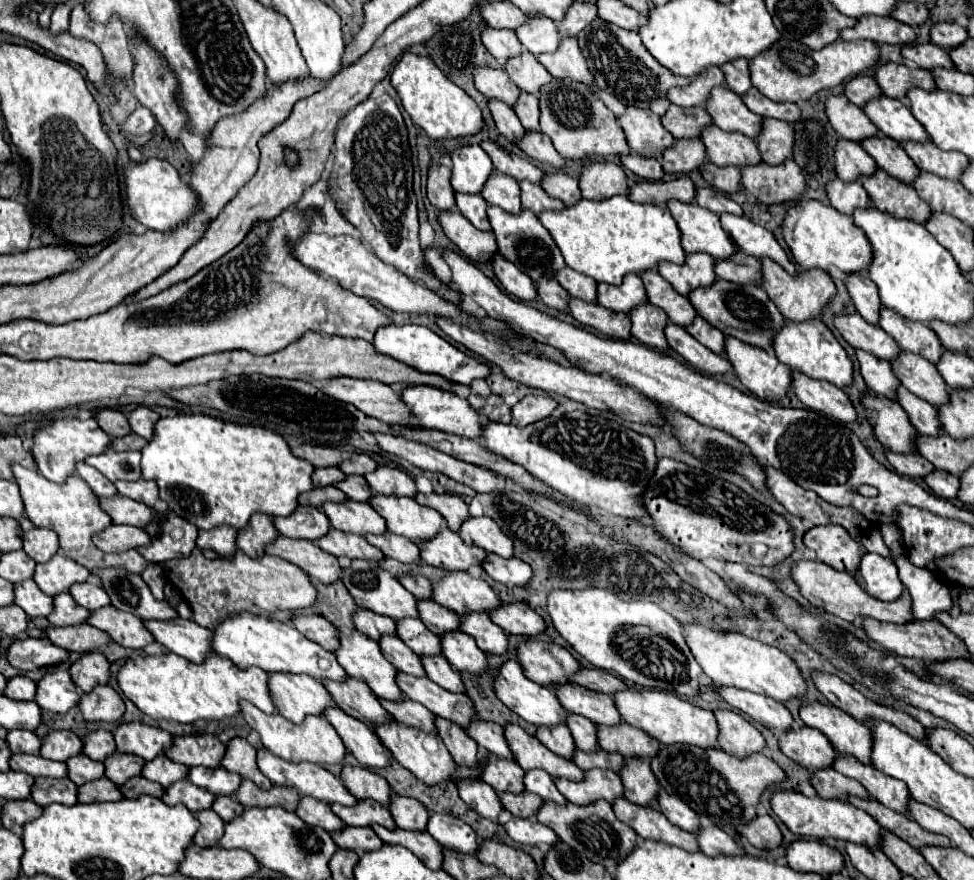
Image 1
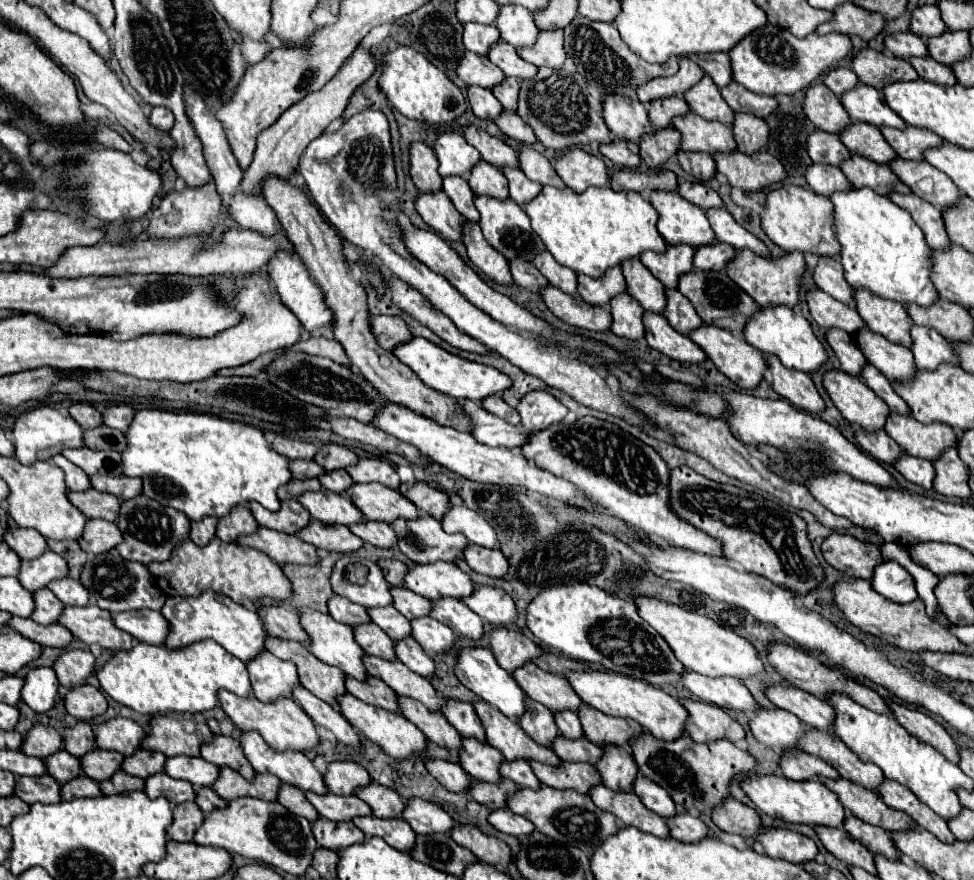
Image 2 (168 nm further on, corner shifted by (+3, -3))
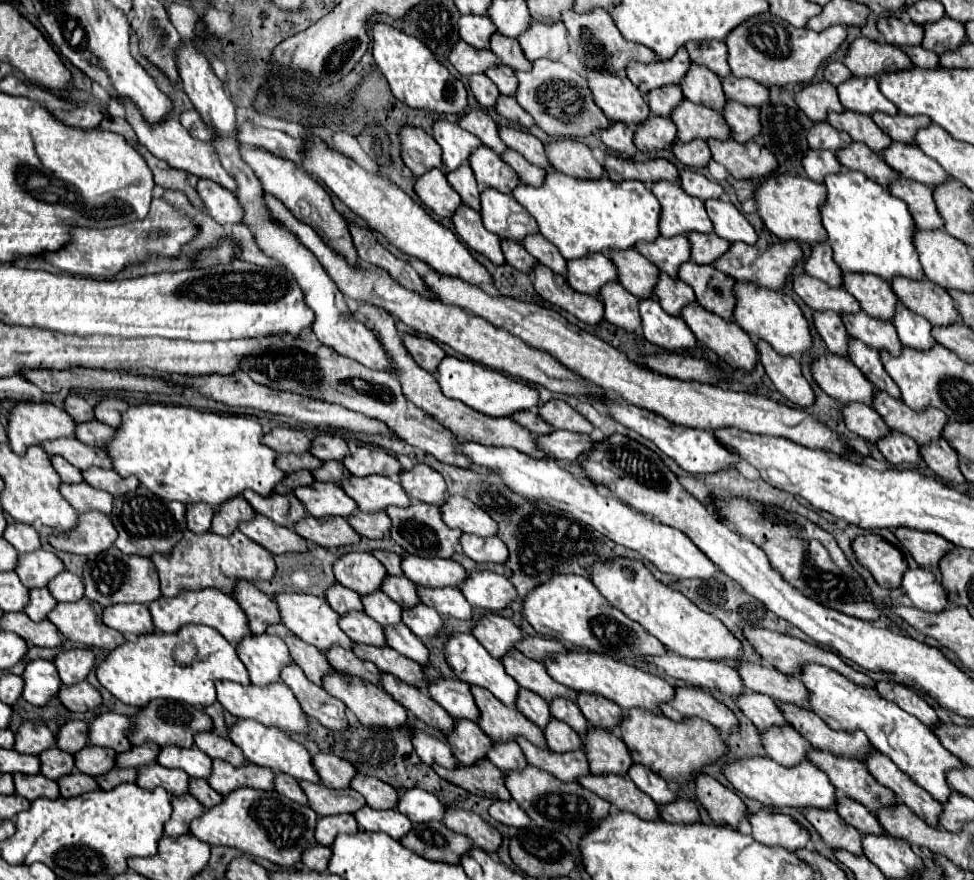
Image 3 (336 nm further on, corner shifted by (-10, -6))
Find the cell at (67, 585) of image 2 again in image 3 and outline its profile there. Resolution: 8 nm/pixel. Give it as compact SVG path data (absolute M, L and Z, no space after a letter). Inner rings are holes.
M63 571L61 575L57 575L57 579L49 583L49 591L57 601L79 601L85 595L83 581L69 571Z

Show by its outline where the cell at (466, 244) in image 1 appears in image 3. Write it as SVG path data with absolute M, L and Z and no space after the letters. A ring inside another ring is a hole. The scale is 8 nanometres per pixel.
M429 171L429 175L415 179L415 193L421 203L429 207L437 217L453 217L461 207L461 197L449 187L449 181L441 171Z

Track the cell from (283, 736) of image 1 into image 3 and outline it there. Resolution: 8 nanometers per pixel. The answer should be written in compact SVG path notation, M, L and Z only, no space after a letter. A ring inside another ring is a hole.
M233 681L217 683L217 701L237 719L255 719L267 727L277 727L283 733L309 733L309 719L301 709L295 695L285 687L285 683L275 683L273 687L243 687Z

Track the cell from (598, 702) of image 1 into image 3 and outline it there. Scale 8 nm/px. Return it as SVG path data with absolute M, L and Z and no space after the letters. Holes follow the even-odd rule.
M511 651L507 657L503 657L503 665L505 671L519 683L519 687L535 691L545 701L553 701L555 697L565 697L569 701L577 699L577 691L551 679L543 663L531 661L521 651Z

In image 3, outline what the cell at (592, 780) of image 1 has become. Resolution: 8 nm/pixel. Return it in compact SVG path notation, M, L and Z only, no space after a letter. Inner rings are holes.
M519 739L519 745L521 745L529 765L535 765L535 767L555 775L563 783L575 783L575 781L579 781L579 777L591 775L589 761L583 751L571 751L571 753L561 755L561 753L539 749L537 745L533 745L525 739Z

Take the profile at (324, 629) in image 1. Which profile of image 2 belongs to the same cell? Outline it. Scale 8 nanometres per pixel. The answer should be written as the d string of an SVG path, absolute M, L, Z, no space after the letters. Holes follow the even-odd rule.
M268 606L268 608L258 608L260 618L264 620L264 628L268 628L268 634L278 636L278 638L288 638L296 642L306 642L308 636L302 630L298 622L298 614L292 610L286 610L282 606Z

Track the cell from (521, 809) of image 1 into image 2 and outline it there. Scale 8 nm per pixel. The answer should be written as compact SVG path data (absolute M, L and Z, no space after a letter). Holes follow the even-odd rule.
M500 778L500 784L484 784L484 782L472 780L472 788L468 788L468 796L472 796L472 800L476 800L478 804L498 810L506 806L506 796L516 790L518 786L506 778Z

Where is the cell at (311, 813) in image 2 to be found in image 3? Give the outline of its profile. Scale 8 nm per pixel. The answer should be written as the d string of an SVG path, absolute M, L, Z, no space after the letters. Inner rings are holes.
M277 775L275 779L275 791L295 803L301 803L301 805L309 805L309 799L305 795L305 791L299 787L299 783L289 777L289 775Z

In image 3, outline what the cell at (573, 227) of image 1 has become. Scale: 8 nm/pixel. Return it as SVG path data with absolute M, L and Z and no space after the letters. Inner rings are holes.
M555 171L553 175L547 175L545 183L537 189L517 185L513 197L537 219L539 233L549 239L567 261L591 253L631 249L639 241L651 243L659 237L659 201L651 189L639 181L615 183L607 177L599 181L583 181Z

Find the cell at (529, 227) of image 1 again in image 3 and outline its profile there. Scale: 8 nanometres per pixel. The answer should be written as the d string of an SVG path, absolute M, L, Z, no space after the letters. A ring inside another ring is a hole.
M497 189L481 191L481 217L485 229L501 239L523 243L527 235L539 233L533 215L521 203L517 203L517 199L503 195Z

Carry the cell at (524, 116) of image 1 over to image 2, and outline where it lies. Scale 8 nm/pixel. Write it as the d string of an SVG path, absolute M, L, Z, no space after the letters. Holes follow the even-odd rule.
M504 78L504 84L498 84L496 88L492 88L494 96L500 100L500 104L510 110L516 112L516 102L518 102L518 90L520 90L520 80L516 78Z

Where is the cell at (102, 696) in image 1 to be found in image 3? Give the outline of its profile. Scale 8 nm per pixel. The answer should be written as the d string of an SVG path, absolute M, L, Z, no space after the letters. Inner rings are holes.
M87 681L77 683L73 687L61 687L59 699L69 711L77 711L77 713L95 711L103 703L101 693L95 687L91 687Z

